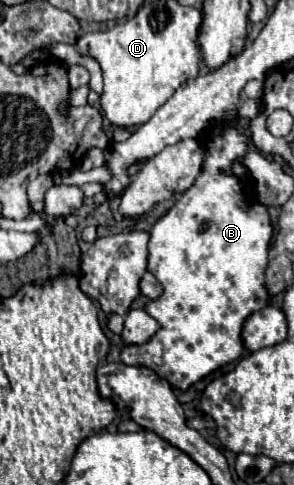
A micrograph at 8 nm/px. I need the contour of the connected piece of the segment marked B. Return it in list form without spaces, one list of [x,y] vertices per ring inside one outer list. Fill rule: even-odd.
[[[218,126],[206,138],[206,158],[202,174],[196,178],[192,188],[188,188],[182,198],[164,214],[154,228],[150,230],[148,242],[148,270],[162,284],[164,294],[146,304],[146,312],[156,318],[162,326],[146,344],[124,346],[120,358],[128,366],[148,366],[160,378],[168,380],[176,388],[188,388],[206,374],[214,372],[222,364],[234,362],[244,352],[242,346],[242,324],[254,312],[264,308],[270,302],[268,290],[264,288],[264,264],[268,262],[268,248],[272,238],[272,224],[268,210],[250,202],[250,192],[240,190],[240,178],[228,176],[224,170],[236,162],[238,156],[248,152],[246,136],[228,126]],[[208,222],[208,228],[202,230],[200,224]]]

